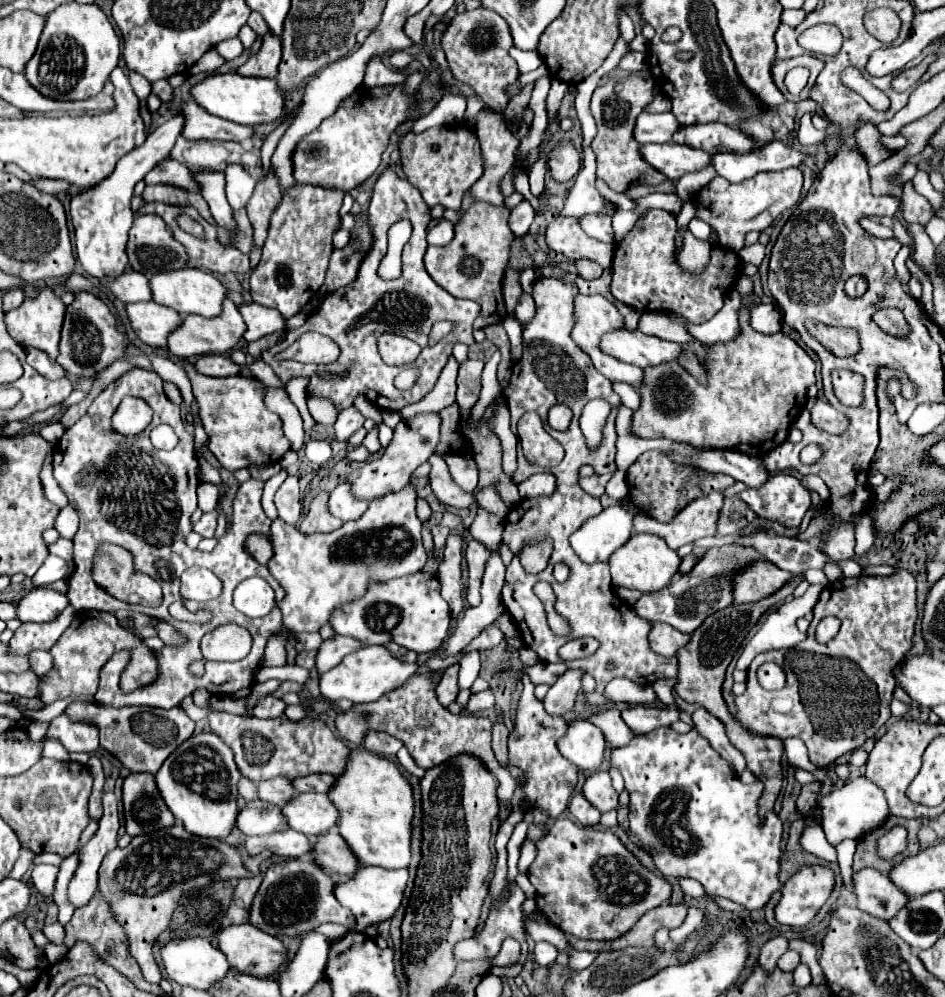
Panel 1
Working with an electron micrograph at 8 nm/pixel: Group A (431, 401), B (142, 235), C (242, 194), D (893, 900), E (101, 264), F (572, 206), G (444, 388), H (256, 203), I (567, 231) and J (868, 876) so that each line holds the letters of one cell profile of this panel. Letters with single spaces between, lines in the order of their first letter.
A G
B
C
D J
E
F
H
I

